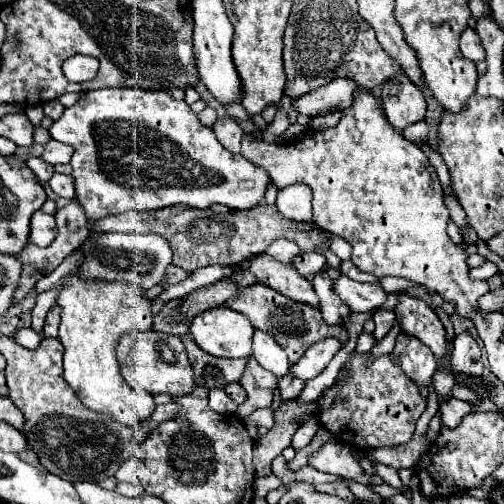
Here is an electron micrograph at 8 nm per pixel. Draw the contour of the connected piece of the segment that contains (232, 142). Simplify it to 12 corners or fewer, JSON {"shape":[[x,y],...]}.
{"shape":[[233,118],[213,124],[217,140],[240,153],[243,130]]}

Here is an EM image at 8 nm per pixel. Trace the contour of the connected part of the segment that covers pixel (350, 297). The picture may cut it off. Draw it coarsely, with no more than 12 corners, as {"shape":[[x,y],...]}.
{"shape":[[347,276],[335,292],[351,312],[371,312],[387,300],[381,284]]}

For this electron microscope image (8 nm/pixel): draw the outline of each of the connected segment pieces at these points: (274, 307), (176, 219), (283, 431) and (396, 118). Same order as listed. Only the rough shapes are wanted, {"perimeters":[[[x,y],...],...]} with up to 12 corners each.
{"perimeters":[[[263,284],[227,306],[297,362],[319,340],[349,342],[309,304]],[[275,206],[123,212],[91,232],[159,234],[173,264],[237,266],[279,238],[327,248]],[[279,406],[275,426],[253,448],[257,476],[271,472],[271,460],[291,444],[295,420],[317,406]],[[405,74],[381,86],[387,120],[403,130],[423,120],[425,98]]]}

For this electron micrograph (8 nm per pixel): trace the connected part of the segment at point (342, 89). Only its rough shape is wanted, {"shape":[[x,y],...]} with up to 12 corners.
{"shape":[[337,78],[291,102],[315,118],[347,108],[357,84]]}

